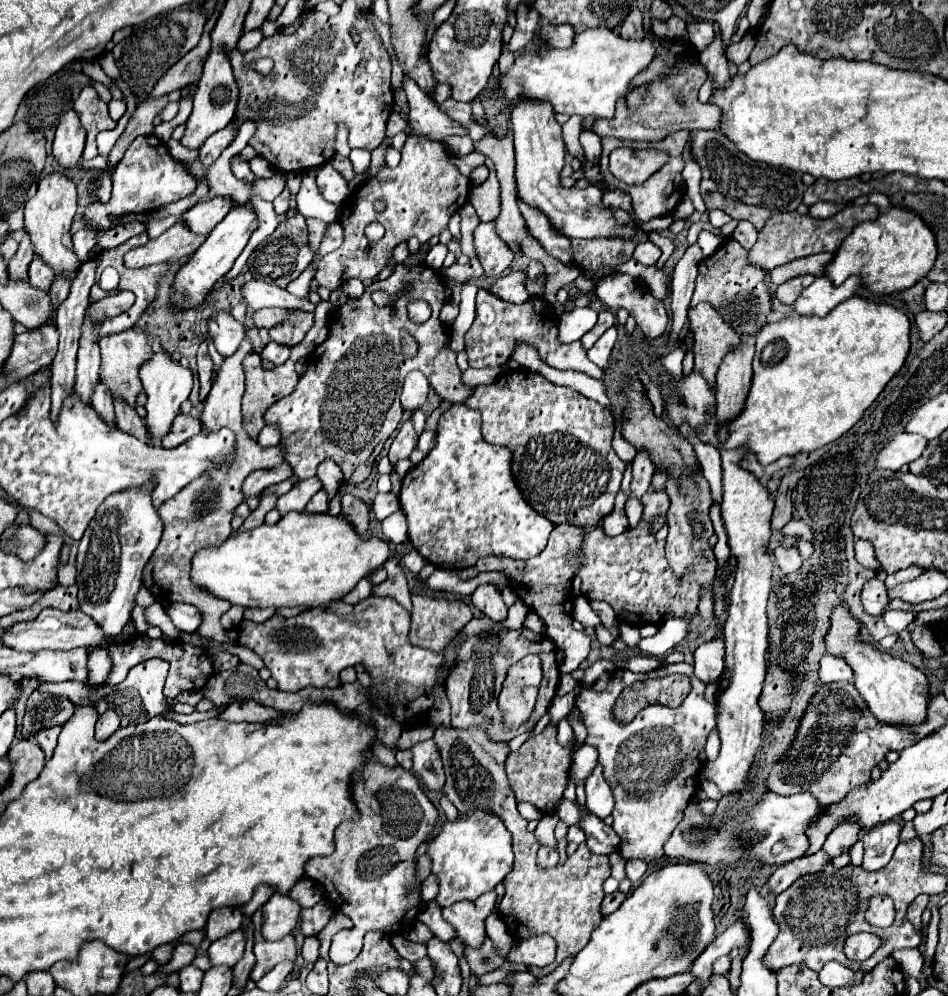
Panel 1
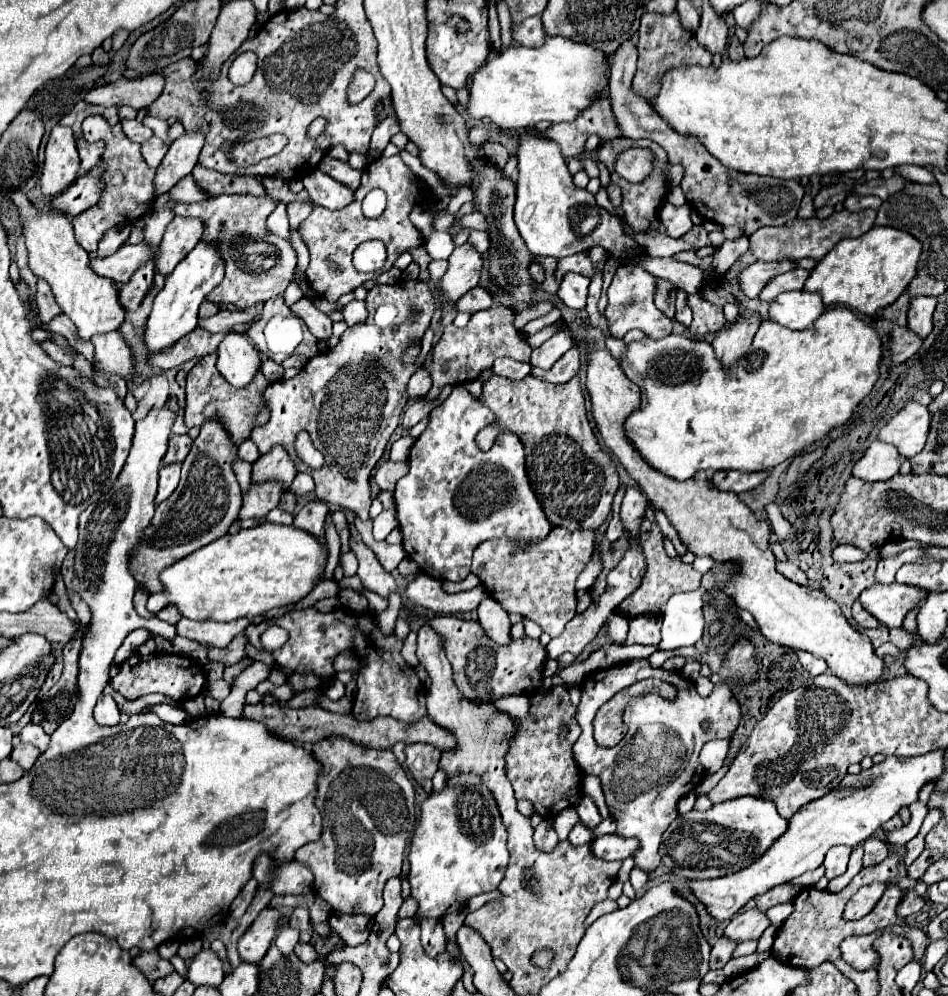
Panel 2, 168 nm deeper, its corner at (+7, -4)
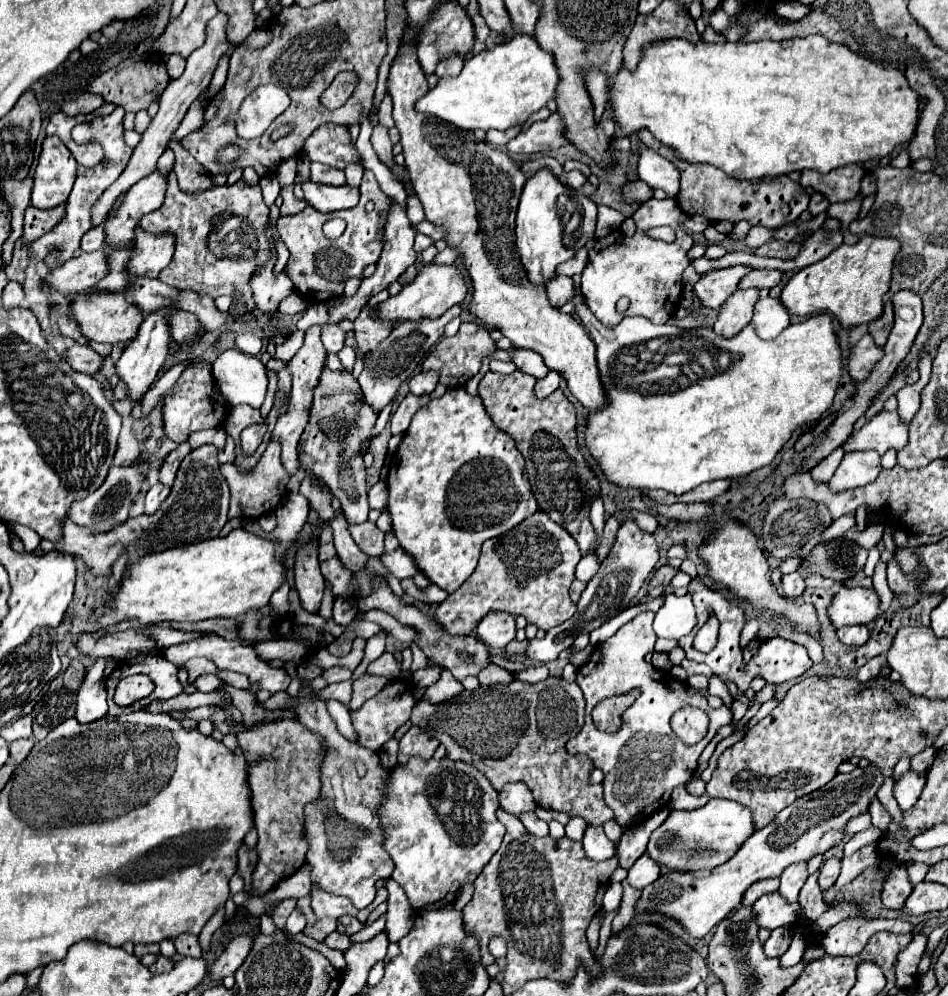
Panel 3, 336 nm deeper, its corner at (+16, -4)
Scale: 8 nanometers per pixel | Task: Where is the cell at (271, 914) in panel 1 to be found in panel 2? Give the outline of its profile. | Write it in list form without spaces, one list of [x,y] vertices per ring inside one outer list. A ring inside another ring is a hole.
[[[263,909],[259,917],[253,921],[253,925],[247,929],[247,933],[239,939],[239,955],[243,961],[249,963],[259,963],[269,945],[273,943],[279,927],[279,911],[277,909]]]

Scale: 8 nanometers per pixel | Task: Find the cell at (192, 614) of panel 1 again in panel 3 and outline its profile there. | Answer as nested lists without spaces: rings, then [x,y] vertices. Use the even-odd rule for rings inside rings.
[[[210,633],[210,635],[200,637],[200,639],[196,639],[196,641],[172,645],[172,647],[168,647],[168,649],[164,651],[164,657],[166,657],[170,663],[178,665],[178,667],[182,667],[182,665],[184,665],[188,659],[192,659],[192,657],[208,657],[208,659],[212,659],[212,661],[216,663],[218,669],[228,669],[228,671],[242,673],[242,675],[248,677],[250,683],[258,683],[260,689],[266,689],[270,695],[278,693],[278,691],[286,691],[288,685],[290,685],[290,681],[292,681],[290,675],[288,675],[282,667],[270,667],[264,659],[260,659],[258,653],[256,653],[256,649],[254,649],[254,645],[238,643],[238,641],[228,641],[228,639],[218,637],[216,633]]]

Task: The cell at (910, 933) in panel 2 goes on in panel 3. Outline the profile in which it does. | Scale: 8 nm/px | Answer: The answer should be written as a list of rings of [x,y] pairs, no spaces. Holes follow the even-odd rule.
[[[848,917],[838,925],[824,931],[820,939],[820,947],[824,947],[826,955],[858,955],[868,937],[878,931],[888,933],[912,933],[914,925],[902,919],[864,919],[864,917]]]

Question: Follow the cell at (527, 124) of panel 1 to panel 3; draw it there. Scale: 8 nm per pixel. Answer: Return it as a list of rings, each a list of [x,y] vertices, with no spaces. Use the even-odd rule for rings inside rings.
[[[540,169],[528,179],[516,215],[516,247],[530,283],[546,287],[556,277],[556,267],[572,259],[580,247],[594,239],[594,231],[596,205],[592,199],[568,189],[548,169]]]

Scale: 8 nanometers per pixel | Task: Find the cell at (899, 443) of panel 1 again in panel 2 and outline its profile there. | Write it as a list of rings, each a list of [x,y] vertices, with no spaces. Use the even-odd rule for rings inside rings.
[[[875,441],[865,455],[855,463],[853,467],[853,475],[863,479],[863,481],[887,481],[891,479],[901,463],[905,461],[905,457],[897,451],[897,447],[893,447],[891,443],[885,441]]]

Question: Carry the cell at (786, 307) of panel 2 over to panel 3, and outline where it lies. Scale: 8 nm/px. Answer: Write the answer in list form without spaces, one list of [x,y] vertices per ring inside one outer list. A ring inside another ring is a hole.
[[[764,297],[758,299],[750,323],[754,325],[756,335],[760,339],[776,339],[776,335],[780,335],[780,331],[790,325],[790,315],[778,299]]]

